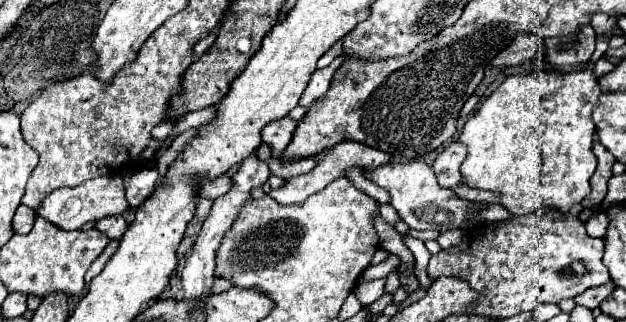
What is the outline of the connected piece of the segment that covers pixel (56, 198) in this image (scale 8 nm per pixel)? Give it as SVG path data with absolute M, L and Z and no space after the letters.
M100 176L74 188L58 188L50 192L34 212L36 216L46 218L48 222L64 230L78 230L86 222L106 218L106 216L118 216L118 214L124 214L128 220L132 220L130 216L134 214L134 210L130 210L126 204L124 184L120 176Z

